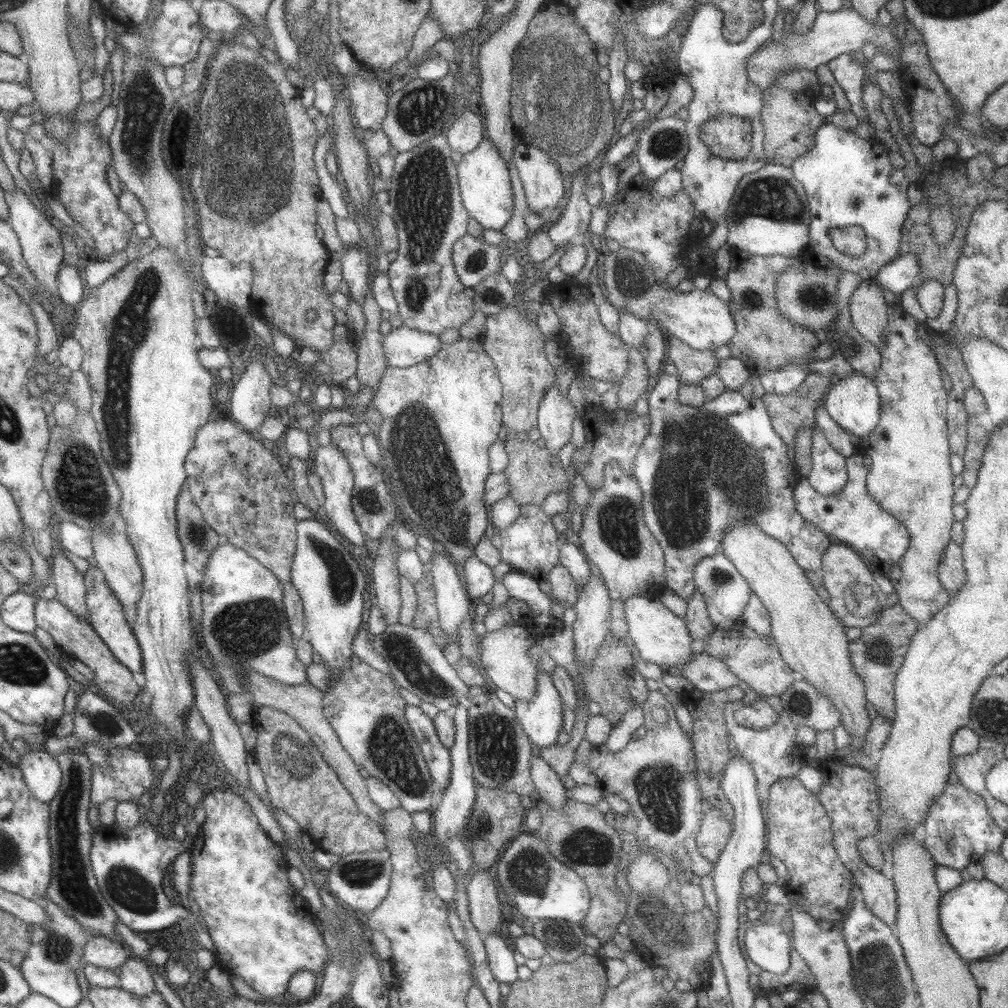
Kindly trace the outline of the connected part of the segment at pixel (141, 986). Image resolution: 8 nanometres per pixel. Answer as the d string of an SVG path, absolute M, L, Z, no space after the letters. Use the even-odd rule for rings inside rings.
M133 955L129 956L126 962L116 970L119 979L117 987L137 997L155 992L156 988L148 967L145 960Z

